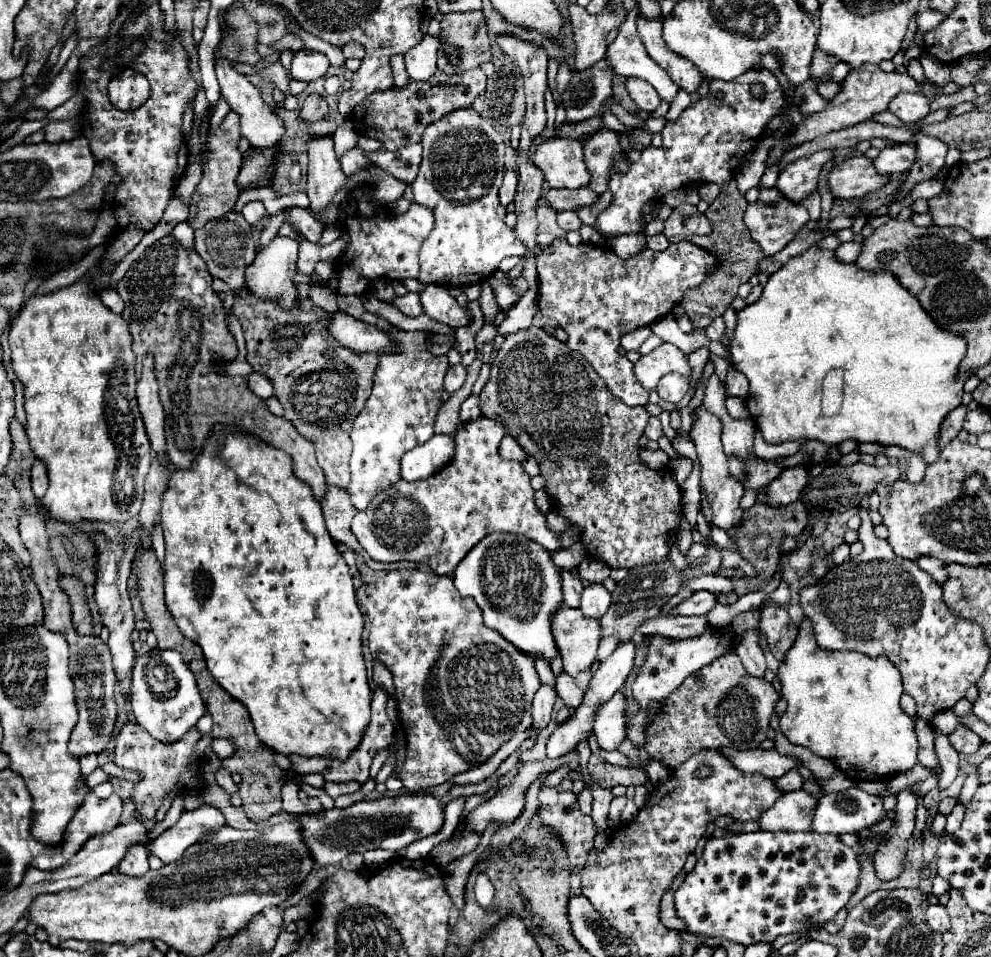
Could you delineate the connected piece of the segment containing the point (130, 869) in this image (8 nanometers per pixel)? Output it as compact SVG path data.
M133 846L119 864L119 872L127 876L143 876L149 870L149 852L143 846Z

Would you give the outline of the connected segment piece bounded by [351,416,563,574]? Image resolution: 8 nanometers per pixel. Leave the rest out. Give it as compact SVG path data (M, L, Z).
M479 416L475 422L461 424L455 434L455 454L439 472L429 478L407 482L399 480L379 492L375 500L363 510L357 512L351 522L351 532L365 548L365 552L379 562L417 562L429 566L437 574L451 574L457 564L467 556L467 552L493 532L513 532L523 534L539 542L549 552L563 550L559 534L547 526L545 514L535 504L535 490L531 488L531 476L523 470L521 462L503 460L499 456L499 444L505 436L505 426L497 420Z

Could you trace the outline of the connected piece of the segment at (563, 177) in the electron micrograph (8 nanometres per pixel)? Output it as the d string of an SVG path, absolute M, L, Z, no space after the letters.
M569 138L545 140L533 154L533 162L543 170L551 188L585 188L589 172L583 162L583 144Z

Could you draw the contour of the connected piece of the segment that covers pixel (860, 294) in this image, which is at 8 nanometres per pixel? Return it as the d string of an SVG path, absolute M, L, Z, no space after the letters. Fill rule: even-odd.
M811 246L799 256L793 256L787 264L783 264L775 274L769 276L769 282L763 288L763 294L757 302L747 304L743 310L737 312L737 326L733 330L731 342L729 342L729 352L731 352L731 366L737 368L741 374L747 376L749 380L749 394L745 398L745 406L755 422L755 426L761 430L763 440L769 444L781 444L785 440L797 440L797 438L811 438L827 444L829 448L835 444L841 444L843 440L855 440L855 442L875 442L881 446L901 446L905 450L917 452L923 456L925 464L933 464L939 460L939 428L945 416L961 404L963 396L963 384L967 382L969 374L959 374L959 364L965 358L967 352L967 340L963 336L955 336L935 324L931 316L923 310L919 300L911 296L903 286L899 286L899 280L891 276L891 272L863 272L863 268L857 268L857 264L845 264L837 260L833 250L823 250L819 246ZM833 368L843 368L845 378L843 378L843 404L841 410L833 416L823 416L821 412L821 384L823 378L827 376L829 370Z

